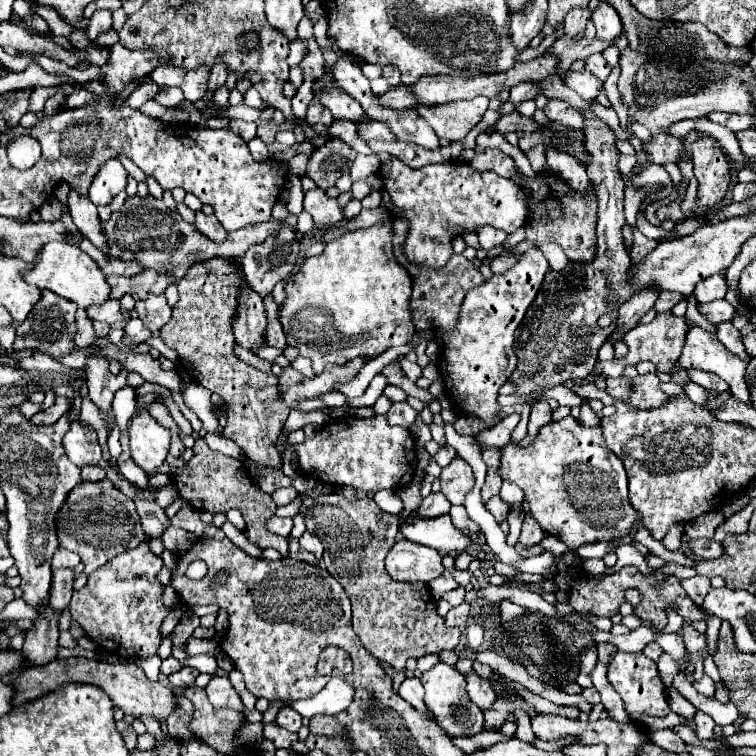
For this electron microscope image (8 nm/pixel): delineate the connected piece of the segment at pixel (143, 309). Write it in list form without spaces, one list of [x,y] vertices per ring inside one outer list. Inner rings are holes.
[[[149,293],[145,301],[135,303],[135,311],[149,331],[159,331],[171,319],[171,307],[167,305],[165,295]]]

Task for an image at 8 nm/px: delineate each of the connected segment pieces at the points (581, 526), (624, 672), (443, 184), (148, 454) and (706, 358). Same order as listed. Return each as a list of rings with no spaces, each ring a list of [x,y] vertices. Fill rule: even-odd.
[[[571,415],[541,427],[531,447],[521,449],[515,441],[501,447],[499,473],[525,491],[531,517],[541,529],[573,551],[587,543],[623,539],[639,519],[627,497],[625,467],[605,445],[601,427],[585,427]]]
[[[617,651],[615,657],[609,663],[607,671],[609,683],[615,687],[615,691],[625,701],[625,711],[629,715],[635,713],[647,713],[653,717],[667,717],[669,715],[669,703],[667,703],[667,687],[661,683],[657,673],[657,663],[647,659],[643,653],[625,653]]]
[[[391,157],[377,171],[383,189],[389,193],[397,219],[407,219],[409,229],[403,241],[405,257],[429,269],[443,269],[453,255],[453,237],[473,233],[483,225],[491,225],[505,233],[513,233],[525,225],[527,197],[511,179],[503,179],[493,171],[477,171],[465,161],[447,161],[411,169],[397,157]],[[473,173],[479,173],[473,181]]]
[[[139,411],[129,421],[129,445],[133,461],[147,473],[153,475],[159,465],[163,465],[169,443],[171,431],[161,427],[149,411]]]
[[[687,321],[687,325],[689,331],[683,353],[679,357],[683,369],[697,367],[719,375],[731,385],[731,393],[739,401],[749,403],[749,389],[743,379],[747,363],[743,363],[743,359],[739,359],[737,355],[731,355],[731,351],[727,351],[727,347],[723,347],[723,343],[719,343],[717,337],[709,331],[701,329],[693,321]]]

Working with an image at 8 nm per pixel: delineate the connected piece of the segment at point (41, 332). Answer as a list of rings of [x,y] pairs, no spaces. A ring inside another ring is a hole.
[[[41,291],[41,299],[39,303],[31,309],[31,313],[27,315],[27,319],[17,327],[17,335],[15,335],[15,341],[13,341],[13,349],[15,351],[21,351],[21,349],[37,349],[37,351],[43,351],[43,353],[49,353],[49,355],[67,355],[71,349],[73,349],[73,331],[71,327],[71,321],[75,321],[75,317],[67,319],[67,313],[73,313],[75,315],[75,303],[55,295],[53,291]]]

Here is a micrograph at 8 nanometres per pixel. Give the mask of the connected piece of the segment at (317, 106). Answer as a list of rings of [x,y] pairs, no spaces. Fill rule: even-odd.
[[[313,99],[309,103],[309,109],[307,109],[307,123],[319,133],[319,135],[327,135],[327,129],[331,127],[333,123],[333,115],[331,111],[327,111],[327,107],[323,107],[317,99]]]

